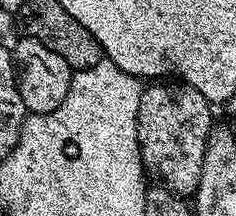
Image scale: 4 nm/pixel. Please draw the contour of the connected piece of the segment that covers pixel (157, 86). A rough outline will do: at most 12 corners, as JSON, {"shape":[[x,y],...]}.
{"shape":[[151,82],[139,153],[162,187],[201,182],[213,106],[182,82]]}

